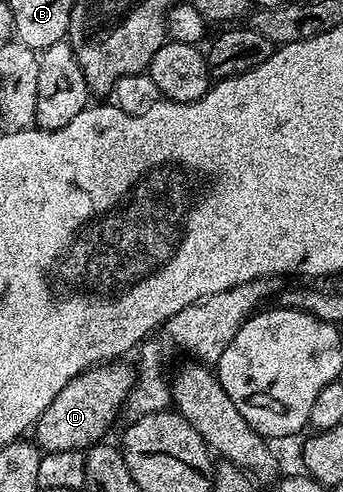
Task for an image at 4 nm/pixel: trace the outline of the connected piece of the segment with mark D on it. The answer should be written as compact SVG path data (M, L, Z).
M112 359L93 365L57 391L57 399L45 407L33 426L33 440L43 453L74 449L83 451L104 440L103 432L114 423L118 413L124 412L137 380L136 370L123 363L122 360Z

